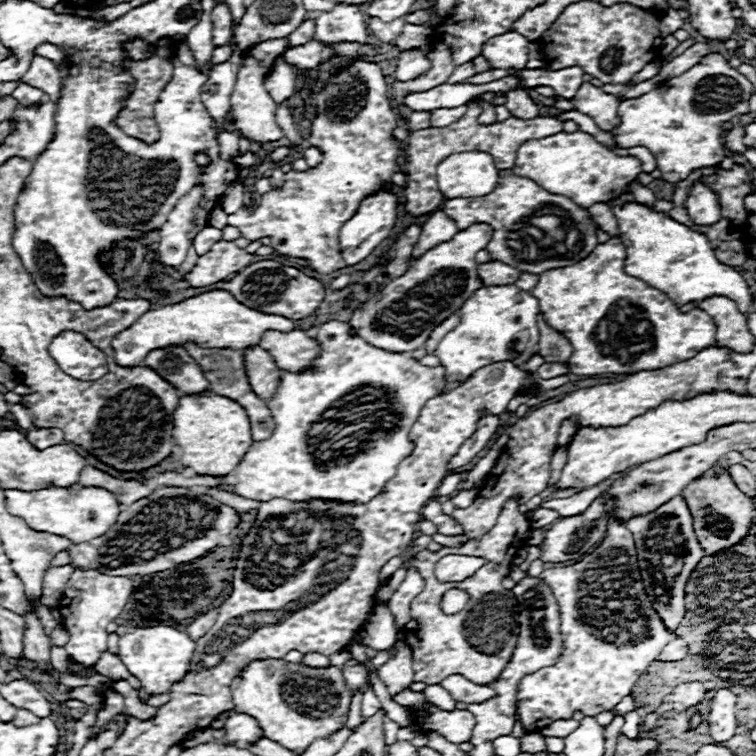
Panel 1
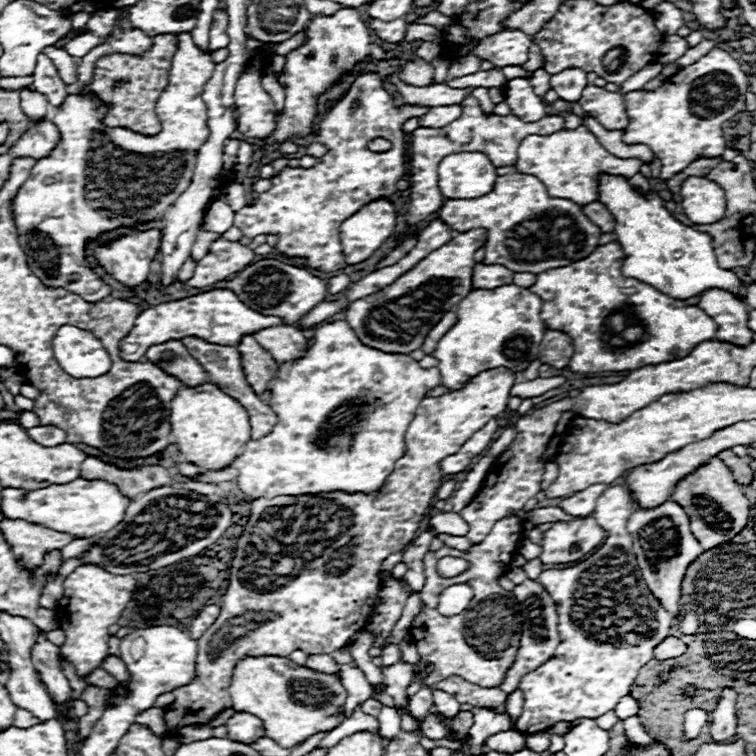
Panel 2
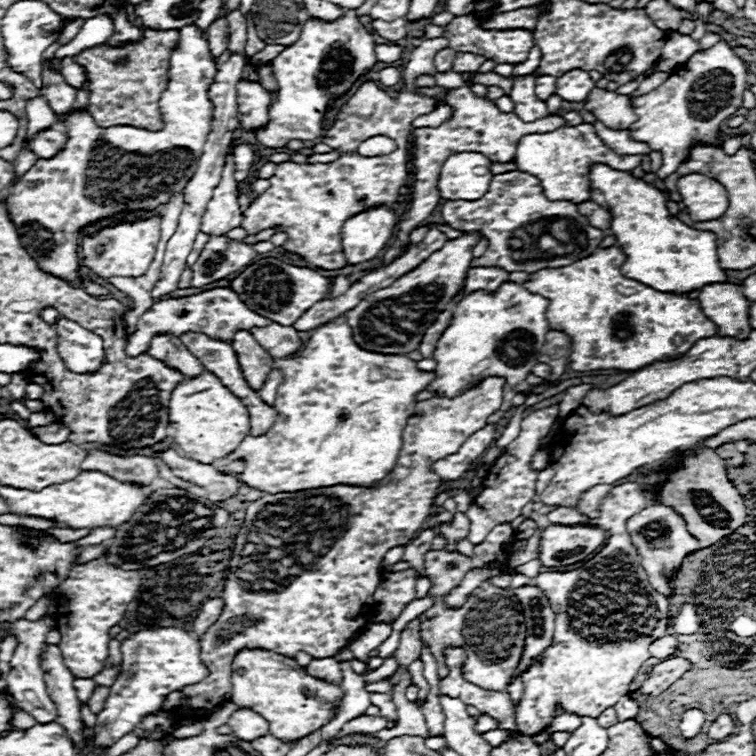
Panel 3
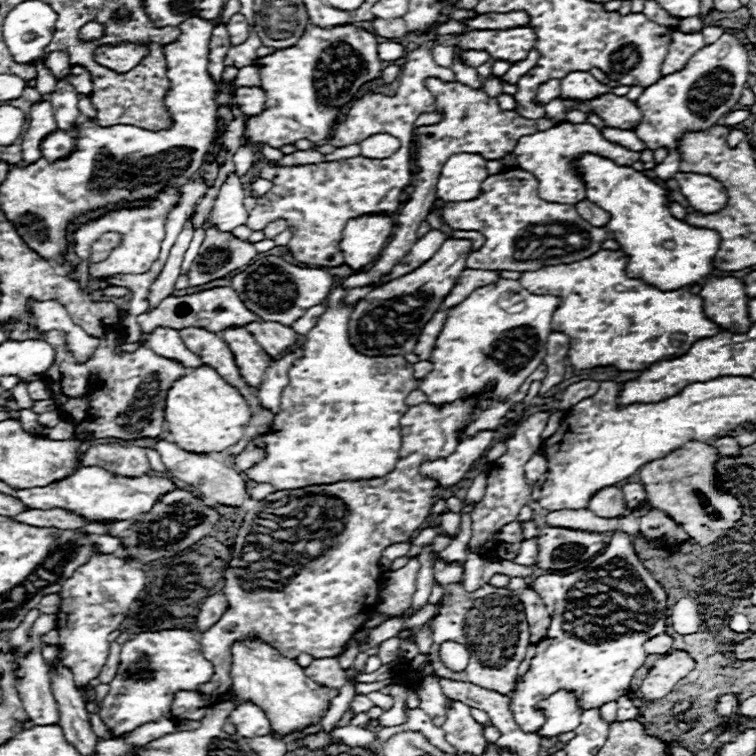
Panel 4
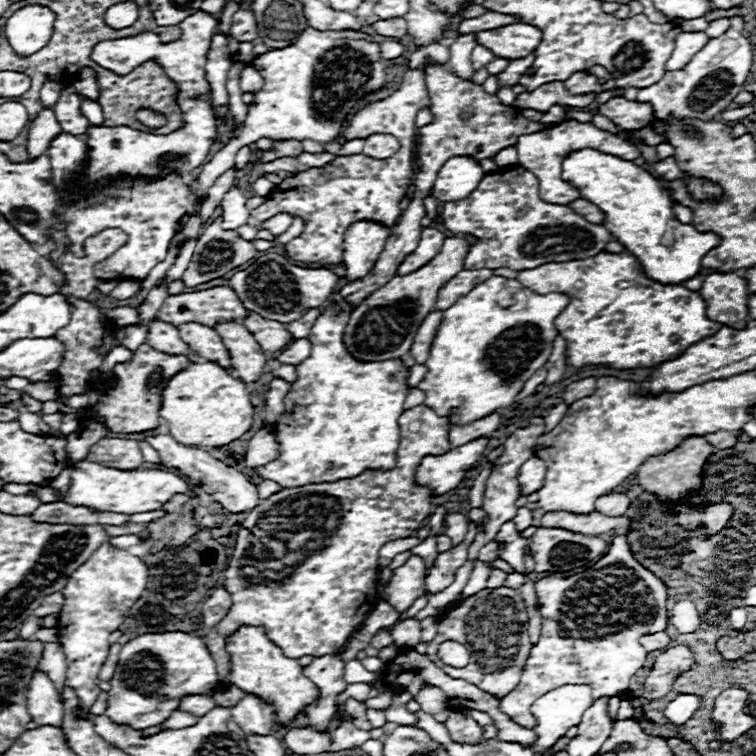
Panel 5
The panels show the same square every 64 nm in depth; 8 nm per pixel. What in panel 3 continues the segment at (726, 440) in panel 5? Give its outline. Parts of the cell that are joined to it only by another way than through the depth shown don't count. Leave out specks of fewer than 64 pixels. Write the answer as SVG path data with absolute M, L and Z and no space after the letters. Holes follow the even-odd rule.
M734 444L720 446L720 448L716 450L716 454L718 454L720 458L728 460L728 462L730 462L730 464L734 464L734 466L742 466L742 464L744 464L744 456L734 448Z

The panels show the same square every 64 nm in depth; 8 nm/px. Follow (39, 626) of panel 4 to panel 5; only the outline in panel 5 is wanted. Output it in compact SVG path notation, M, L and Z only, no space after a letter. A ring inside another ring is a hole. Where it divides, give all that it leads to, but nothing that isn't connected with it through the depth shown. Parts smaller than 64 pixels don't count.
M36 670L28 684L26 706L32 716L32 722L36 722L38 726L62 726L62 702L52 680L42 670Z

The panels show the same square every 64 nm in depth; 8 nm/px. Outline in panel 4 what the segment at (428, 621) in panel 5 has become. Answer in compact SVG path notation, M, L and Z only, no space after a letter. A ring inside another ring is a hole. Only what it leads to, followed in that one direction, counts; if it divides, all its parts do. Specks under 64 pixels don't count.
M425 623L421 626L418 636L416 636L416 643L418 644L418 647L420 649L420 653L423 653L426 655L427 659L426 662L431 663L430 654L429 654L429 648L432 644L432 631L429 627L428 623Z

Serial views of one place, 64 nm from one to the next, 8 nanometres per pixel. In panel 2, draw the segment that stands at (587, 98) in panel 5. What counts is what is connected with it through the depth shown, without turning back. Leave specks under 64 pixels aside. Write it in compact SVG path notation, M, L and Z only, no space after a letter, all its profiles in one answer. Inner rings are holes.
M538 70L538 72L534 72L532 86L534 86L534 92L536 92L538 96L544 96L544 92L546 92L546 90L550 90L548 78L550 78L550 74L546 74L544 70Z

